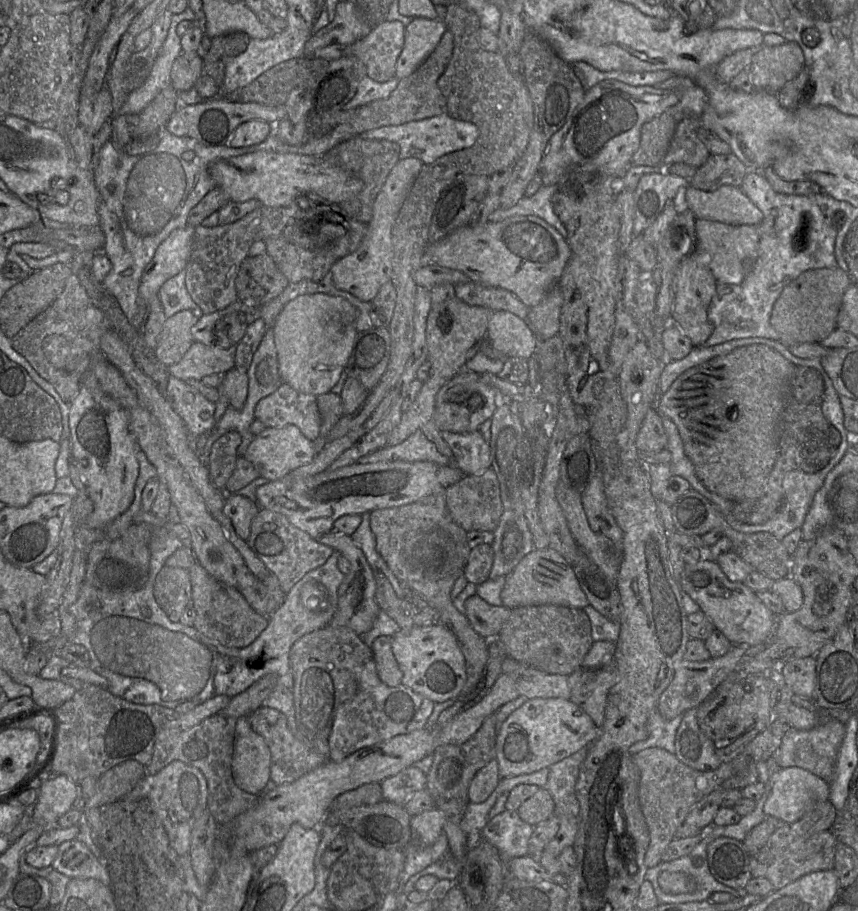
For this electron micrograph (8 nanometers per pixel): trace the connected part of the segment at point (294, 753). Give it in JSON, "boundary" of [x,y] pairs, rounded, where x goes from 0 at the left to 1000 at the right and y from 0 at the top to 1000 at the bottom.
{"boundary":[[[305,775],[290,785],[290,790],[295,801],[309,811],[315,821],[317,830],[315,855],[321,862],[339,859],[383,834],[382,830],[378,830],[340,804],[330,782]]]}

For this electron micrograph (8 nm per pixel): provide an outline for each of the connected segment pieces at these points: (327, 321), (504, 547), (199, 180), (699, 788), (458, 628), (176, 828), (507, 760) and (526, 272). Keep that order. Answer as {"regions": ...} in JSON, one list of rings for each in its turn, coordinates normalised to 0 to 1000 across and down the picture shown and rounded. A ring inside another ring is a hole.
{"regions":[[[[376,321],[353,323],[336,332],[325,345],[322,356],[322,379],[325,402],[331,420],[338,419],[346,428],[374,434],[385,429],[401,414],[404,416],[416,378],[414,353],[417,340],[402,327]]],[[[586,439],[577,450],[571,461],[572,514],[579,520],[583,531],[586,563],[578,580],[569,587],[575,605],[575,618],[570,636],[591,632],[605,617],[622,603],[620,587],[611,563],[607,546],[607,525],[610,507],[617,496],[617,481],[613,479],[606,458],[597,449],[594,441]]],[[[389,139],[365,147],[351,159],[338,159],[318,147],[302,158],[275,161],[268,157],[247,157],[228,149],[205,148],[191,143],[185,158],[178,165],[160,171],[149,170],[133,158],[138,186],[132,213],[125,203],[120,203],[120,207],[114,206],[115,247],[122,258],[120,276],[132,288],[120,311],[136,327],[149,352],[166,364],[172,346],[172,336],[166,333],[162,325],[167,301],[186,268],[202,252],[220,246],[221,236],[228,226],[256,202],[248,192],[248,182],[253,177],[309,164],[379,170],[410,150],[408,146]]],[[[759,821],[738,829],[745,844],[745,883],[756,911],[756,928],[751,941],[754,953],[772,946],[779,926],[787,921],[800,896],[823,873],[834,867],[852,851],[852,840],[841,838],[834,845],[817,847],[795,838],[786,828],[769,821]]],[[[519,540],[495,544],[484,551],[439,559],[423,566],[422,603],[435,623],[444,623],[465,655],[479,660],[492,668],[494,659],[513,673],[513,684],[530,698],[542,722],[543,750],[540,764],[555,756],[561,748],[570,722],[569,703],[559,698],[548,686],[543,675],[529,665],[526,648],[530,637],[538,630],[549,602],[544,598],[544,583],[524,568]],[[437,568],[437,591],[425,585],[425,578]]],[[[202,835],[182,850],[170,850],[147,873],[147,878],[172,877],[207,939],[223,940],[224,911],[237,891],[242,889],[242,874],[242,858],[235,846],[214,836]]],[[[621,766],[598,780],[585,794],[578,810],[577,834],[585,854],[619,850],[655,835],[678,821],[685,821],[699,806],[689,787],[664,767]]],[[[598,237],[583,244],[543,247],[516,263],[502,268],[497,276],[497,288],[538,297],[551,310],[597,321],[612,335],[627,335],[654,305],[667,280],[661,263],[641,246],[626,237]]]]}

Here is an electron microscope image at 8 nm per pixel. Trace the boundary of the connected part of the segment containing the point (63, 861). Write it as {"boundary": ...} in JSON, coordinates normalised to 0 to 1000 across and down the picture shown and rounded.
{"boundary":[[[85,921],[69,928],[59,951],[83,965],[107,964],[128,973],[125,953],[93,922]]]}

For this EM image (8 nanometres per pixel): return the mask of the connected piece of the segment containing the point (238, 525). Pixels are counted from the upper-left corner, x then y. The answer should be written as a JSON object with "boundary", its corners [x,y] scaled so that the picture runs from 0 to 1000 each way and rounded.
{"boundary":[[[276,541],[265,542],[262,564],[269,570],[277,586],[287,593],[290,592],[294,573],[303,559],[301,551],[296,548]]]}

